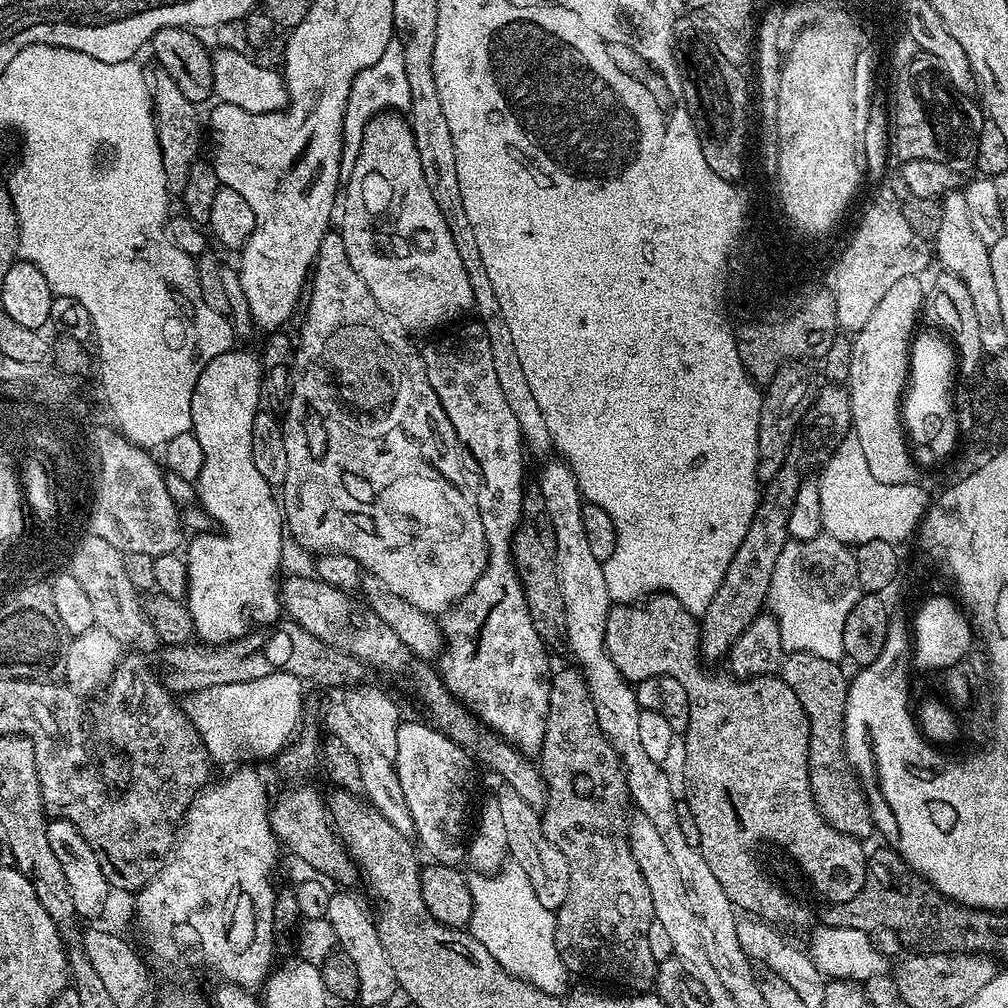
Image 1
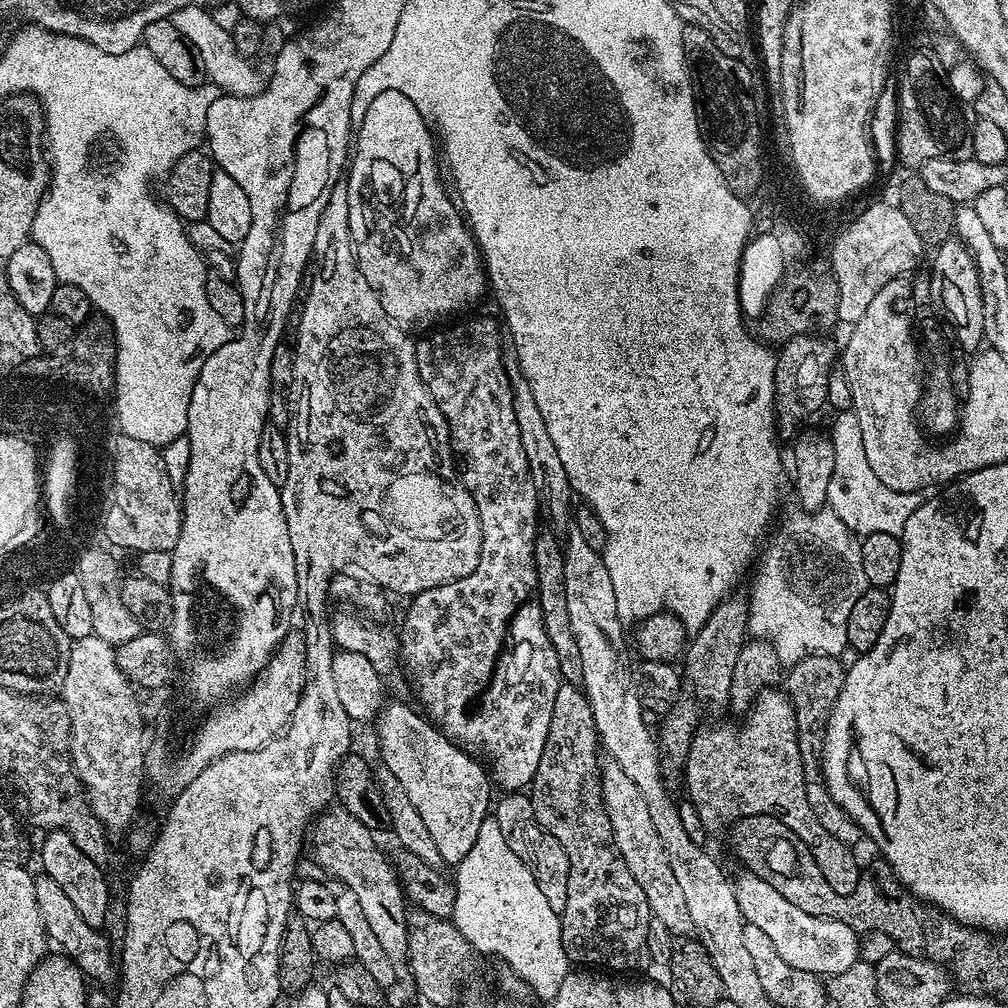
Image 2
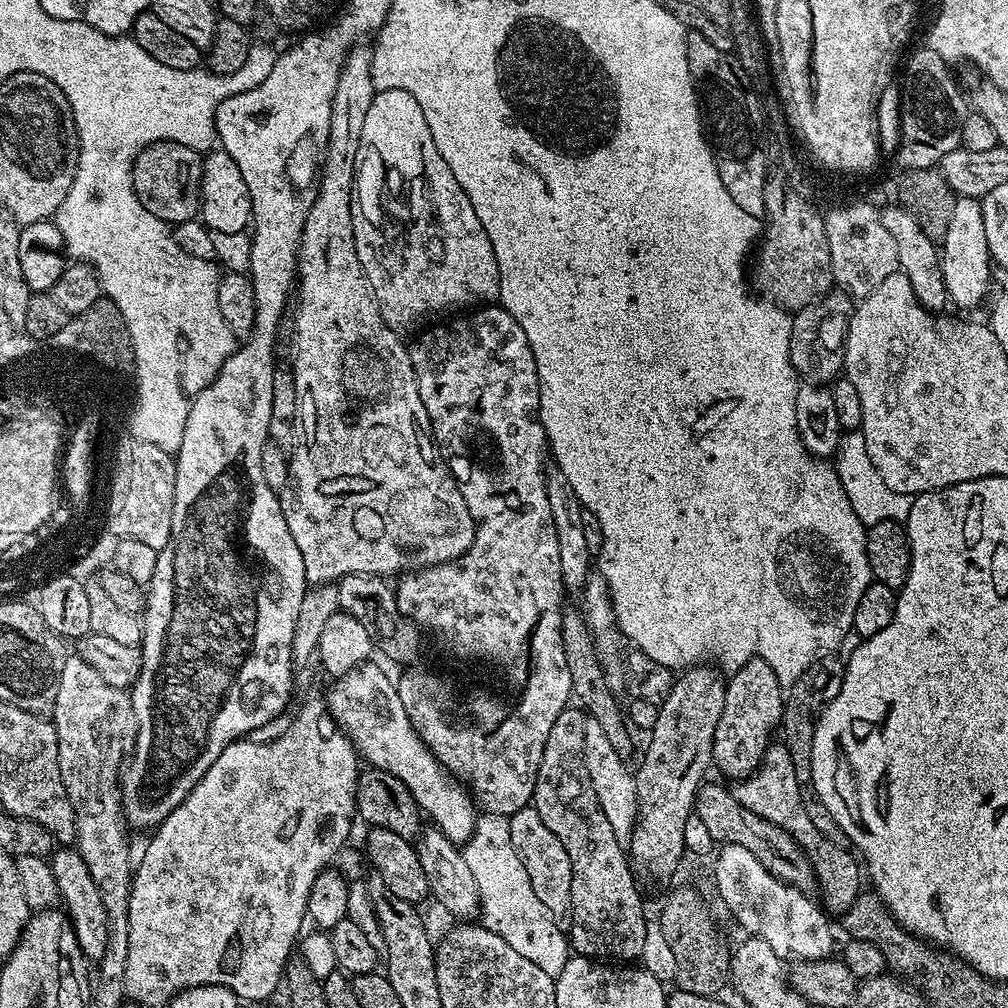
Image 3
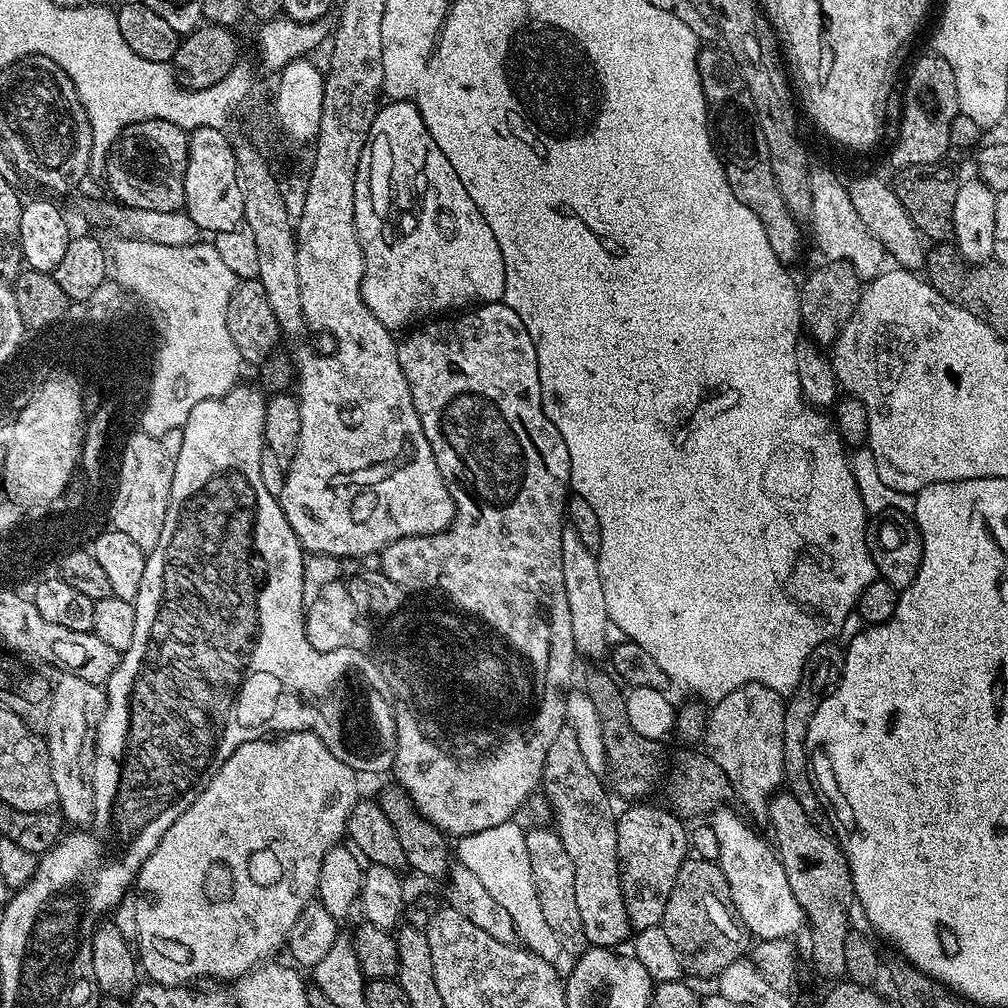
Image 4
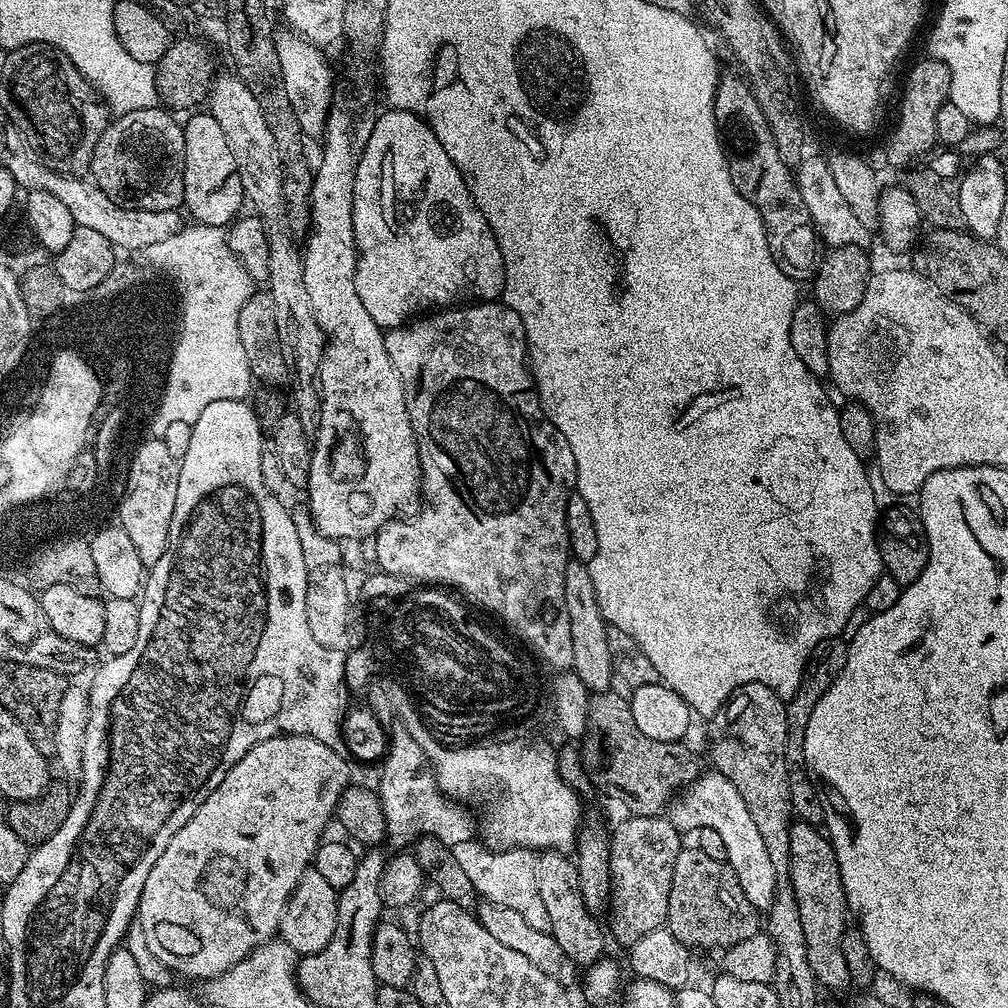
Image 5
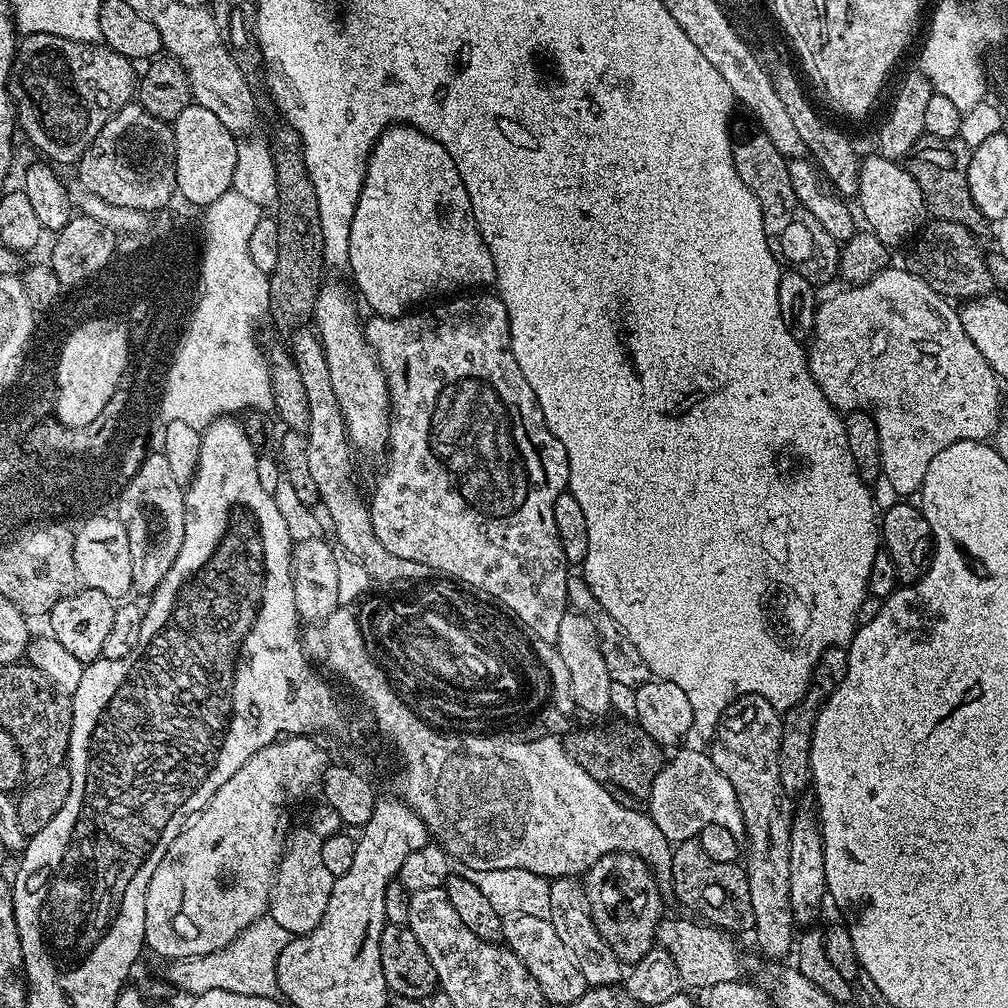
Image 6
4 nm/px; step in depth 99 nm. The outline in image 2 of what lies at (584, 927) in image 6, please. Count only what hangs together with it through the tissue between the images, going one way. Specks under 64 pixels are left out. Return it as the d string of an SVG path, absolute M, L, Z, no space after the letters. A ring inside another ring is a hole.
M523 791L501 795L494 804L494 818L498 826L502 826L502 835L510 845L510 850L526 862L530 874L534 874L534 882L538 882L538 890L542 890L550 910L561 914L566 908L567 883L569 882L569 858L556 838L551 836L536 820L531 795Z

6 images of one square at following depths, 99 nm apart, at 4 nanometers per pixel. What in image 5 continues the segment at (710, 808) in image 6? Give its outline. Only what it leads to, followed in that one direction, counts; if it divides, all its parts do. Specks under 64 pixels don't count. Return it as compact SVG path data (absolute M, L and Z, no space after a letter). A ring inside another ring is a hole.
M715 770L705 771L697 776L687 788L672 797L666 809L666 819L681 830L715 830L726 845L726 862L734 870L744 897L757 910L766 910L772 905L776 899L778 874L774 870L774 864L770 862L770 854L766 854L766 842L762 842L762 834L758 831L754 818L750 818L750 810L746 810L746 802L742 802L742 794L734 790L725 776Z

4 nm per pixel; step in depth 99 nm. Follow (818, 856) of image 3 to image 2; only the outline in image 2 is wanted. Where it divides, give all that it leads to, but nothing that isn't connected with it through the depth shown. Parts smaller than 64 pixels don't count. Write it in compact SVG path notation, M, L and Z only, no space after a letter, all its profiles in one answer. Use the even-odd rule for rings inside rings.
M779 687L762 690L741 720L744 721L740 725L705 723L697 728L688 757L682 762L687 799L698 810L705 829L709 833L723 833L741 816L777 816L787 828L794 830L802 843L828 846L826 875L830 886L839 893L853 891L862 875L852 853L855 851L826 834L806 798L802 754L798 754L798 726L787 691Z

